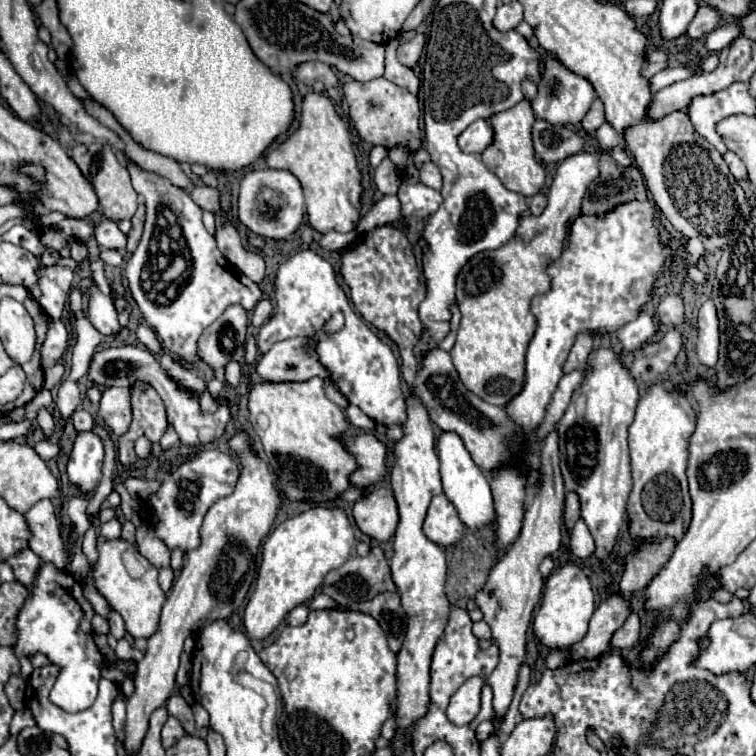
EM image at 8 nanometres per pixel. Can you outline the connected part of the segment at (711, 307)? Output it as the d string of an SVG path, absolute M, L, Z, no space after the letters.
M705 300L699 308L697 316L697 358L705 366L715 366L717 362L717 350L719 350L719 320L713 300Z

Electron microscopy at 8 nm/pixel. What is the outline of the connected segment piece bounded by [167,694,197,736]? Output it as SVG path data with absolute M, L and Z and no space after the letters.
M175 694L175 696L169 698L169 702L167 702L167 710L169 710L171 716L175 716L175 718L181 722L181 726L185 728L187 734L191 734L191 736L197 734L193 712L191 712L191 708L187 706L187 702L183 700L181 694Z

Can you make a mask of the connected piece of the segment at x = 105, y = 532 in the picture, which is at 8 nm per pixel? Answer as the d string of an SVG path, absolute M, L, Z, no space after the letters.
M109 520L107 524L101 524L99 532L105 540L117 540L121 536L121 524L119 520Z

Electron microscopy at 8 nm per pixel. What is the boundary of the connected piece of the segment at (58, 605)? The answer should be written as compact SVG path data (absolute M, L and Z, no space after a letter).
M43 562L31 588L31 596L17 616L17 644L13 646L17 656L35 656L37 652L43 652L61 668L49 700L65 712L81 712L89 708L97 698L97 680L101 678L99 664L103 656L93 642L91 628L91 618L95 612L81 590L83 584L69 572L53 572L53 568Z

